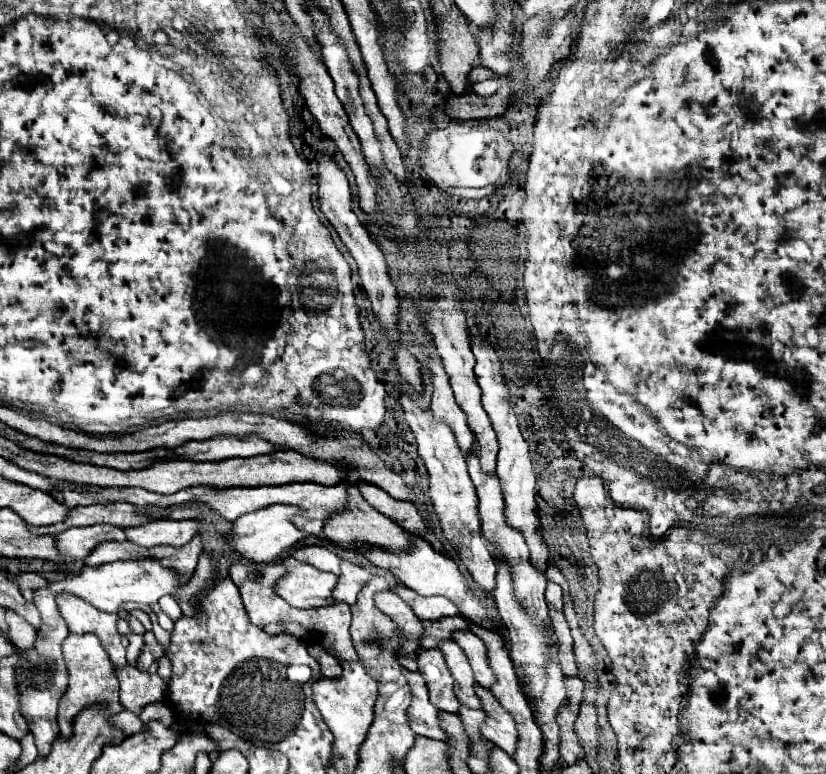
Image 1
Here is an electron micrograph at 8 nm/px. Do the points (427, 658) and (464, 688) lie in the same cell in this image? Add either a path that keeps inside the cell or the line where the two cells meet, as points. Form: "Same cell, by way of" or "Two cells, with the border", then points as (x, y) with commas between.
Two cells, with the border (438, 648), (445, 657), (446, 665), (450, 670), (451, 676), (454, 678), (453, 690), (461, 704)

